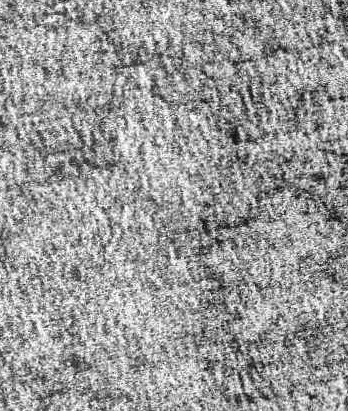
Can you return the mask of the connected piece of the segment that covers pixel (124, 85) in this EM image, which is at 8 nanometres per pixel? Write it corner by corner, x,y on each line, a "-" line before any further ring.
125,64
123,70
115,76
115,94
117,96
125,96
125,92
133,86
145,86
145,88
153,88
155,86
155,80
153,80
153,72
143,66
143,64

